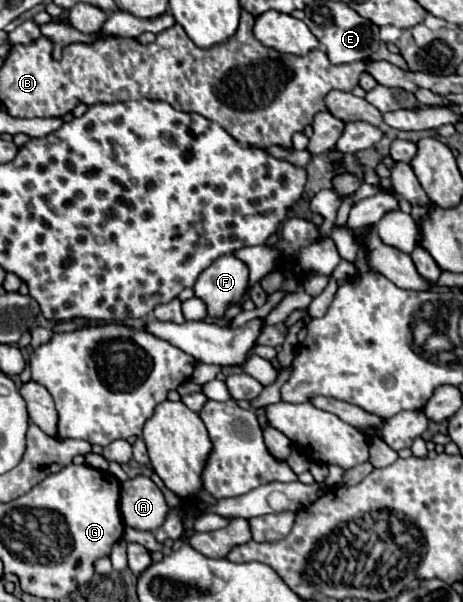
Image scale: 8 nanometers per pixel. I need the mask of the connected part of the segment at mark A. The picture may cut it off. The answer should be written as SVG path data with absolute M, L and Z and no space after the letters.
M134 476L122 482L120 512L126 526L156 530L166 518L168 504L160 488L148 476Z

